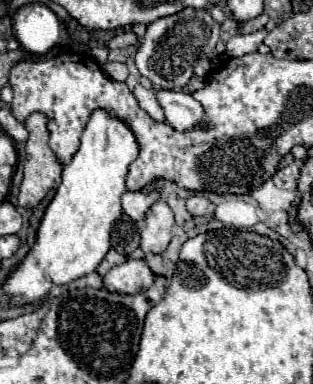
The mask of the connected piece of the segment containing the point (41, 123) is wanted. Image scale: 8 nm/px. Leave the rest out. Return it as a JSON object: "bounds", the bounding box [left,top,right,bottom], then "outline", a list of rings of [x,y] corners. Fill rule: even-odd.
{"bounds":[18,113,60,207],"outline":[[[32,113],[24,125],[30,133],[26,141],[24,179],[18,193],[20,207],[36,207],[50,189],[60,185],[60,163],[48,145],[48,119],[42,113]]]}

